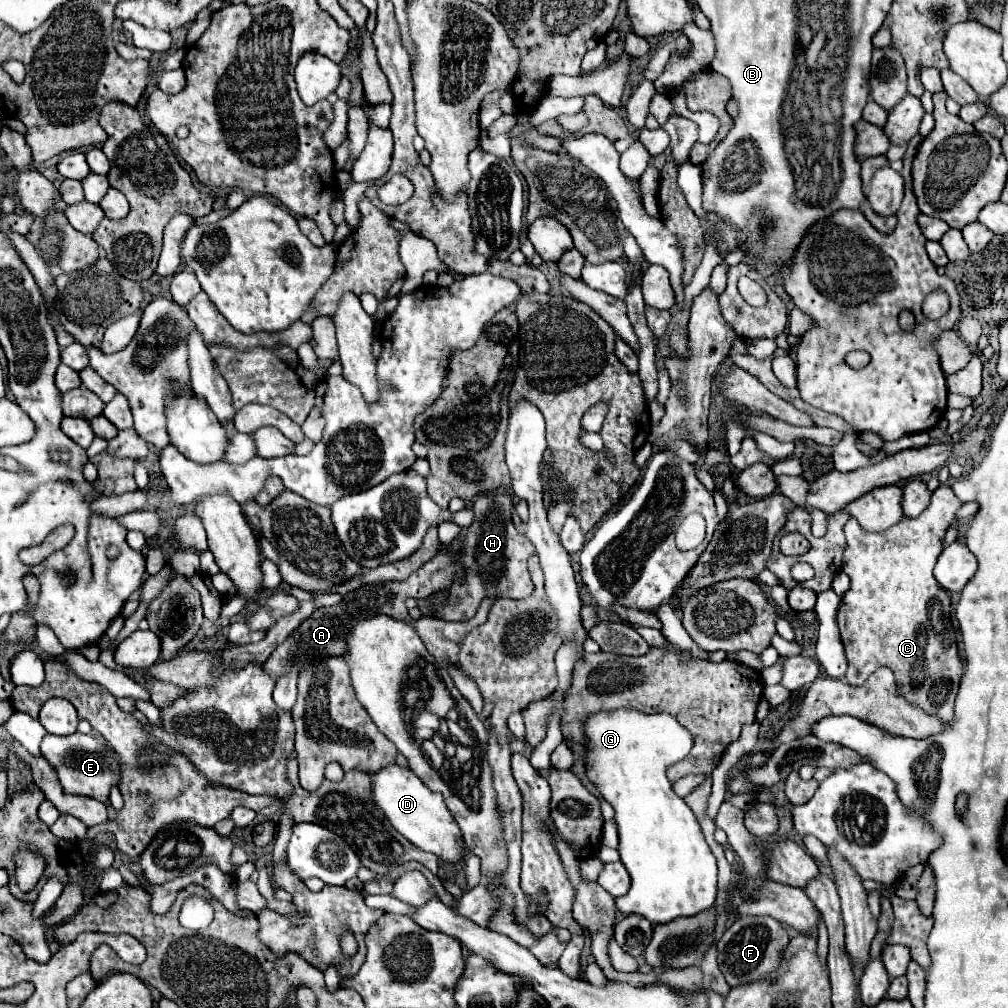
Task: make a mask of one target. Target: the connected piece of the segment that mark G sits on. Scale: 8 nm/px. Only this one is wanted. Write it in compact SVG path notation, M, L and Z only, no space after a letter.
M613 710L613 712L599 712L599 714L593 714L587 718L585 722L585 736L589 738L589 742L585 744L587 752L589 752L589 762L587 762L587 776L591 778L591 782L599 788L599 792L603 794L603 798L607 802L611 802L611 806L615 808L615 822L617 822L617 828L619 828L619 854L621 854L621 862L625 864L629 876L631 876L631 890L617 898L615 904L621 912L625 914L643 914L645 918L649 920L655 920L659 924L663 922L671 922L675 918L681 918L681 916L695 916L707 908L711 908L715 904L715 898L717 898L717 862L715 862L715 856L709 848L709 844L705 842L705 836L699 828L699 822L693 814L693 810L683 802L683 798L679 798L673 788L671 788L671 782L667 780L665 776L665 770L667 766L683 760L689 752L691 752L691 746L693 746L693 738L691 734L673 718L673 716L667 716L667 714L641 714L641 712L635 712L635 710Z

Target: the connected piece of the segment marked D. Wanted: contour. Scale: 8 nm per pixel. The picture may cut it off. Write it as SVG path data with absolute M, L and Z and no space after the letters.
M391 764L387 768L381 768L371 774L371 796L377 804L377 808L385 814L385 818L391 822L391 826L403 834L409 842L413 842L417 848L425 852L433 852L445 862L457 864L463 860L463 840L459 826L455 824L455 818L447 810L443 796L439 792L431 792L425 788L425 784L415 776L411 768L401 768L397 764Z

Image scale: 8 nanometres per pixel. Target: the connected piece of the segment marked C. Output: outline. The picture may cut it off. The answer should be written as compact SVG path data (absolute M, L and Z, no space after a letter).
M939 486L933 492L931 504L927 510L915 518L903 518L903 522L883 530L883 532L869 532L851 518L845 526L847 546L843 555L842 570L851 578L851 586L845 592L841 606L839 606L839 630L841 640L845 646L845 654L849 660L847 668L847 682L851 686L863 684L871 672L879 666L887 666L893 670L897 680L899 696L903 696L909 704L919 706L931 716L941 718L947 724L953 716L953 702L959 688L959 678L963 674L963 664L959 660L959 650L955 642L955 632L949 622L951 614L951 600L949 594L937 584L933 576L933 568L937 556L943 550L945 530L955 522L955 512L961 508L959 498L953 494L949 486Z

